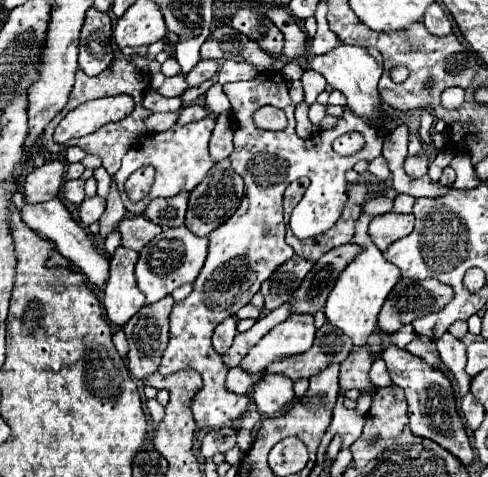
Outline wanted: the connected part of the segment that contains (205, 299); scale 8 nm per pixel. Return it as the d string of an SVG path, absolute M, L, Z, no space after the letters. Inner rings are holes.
M259 73L255 79L227 83L223 85L225 95L231 101L231 115L235 117L237 129L233 135L233 153L231 153L231 167L237 175L243 175L245 181L245 197L239 209L215 231L209 233L209 255L193 283L193 293L179 301L171 311L171 333L169 343L163 353L159 373L173 375L181 369L195 369L203 377L203 389L195 395L191 405L193 417L199 429L205 427L223 427L229 421L241 419L243 413L249 411L251 397L231 393L225 387L229 367L223 363L223 355L213 349L211 337L215 327L229 315L235 315L243 305L251 301L251 297L259 291L261 283L271 277L271 273L289 261L294 252L285 243L285 222L283 217L283 196L285 189L297 177L311 177L311 187L305 197L299 201L291 213L289 227L297 239L311 239L325 231L329 231L347 203L349 185L345 181L345 173L361 159L371 161L381 155L383 139L377 131L355 113L345 111L335 129L325 133L315 133L311 139L301 139L295 133L296 120L295 105L287 93L287 83L279 73ZM263 105L281 107L289 119L289 127L283 131L263 131L257 129L251 121L253 111ZM359 131L365 135L365 147L351 157L341 157L333 151L331 143L345 133ZM269 177L279 177L271 179ZM209 377L209 379L207 379Z

